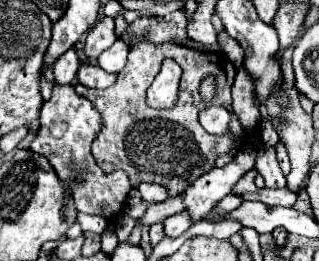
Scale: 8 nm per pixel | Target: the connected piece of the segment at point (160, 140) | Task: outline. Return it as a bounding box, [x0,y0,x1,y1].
[75,39,235,197]

